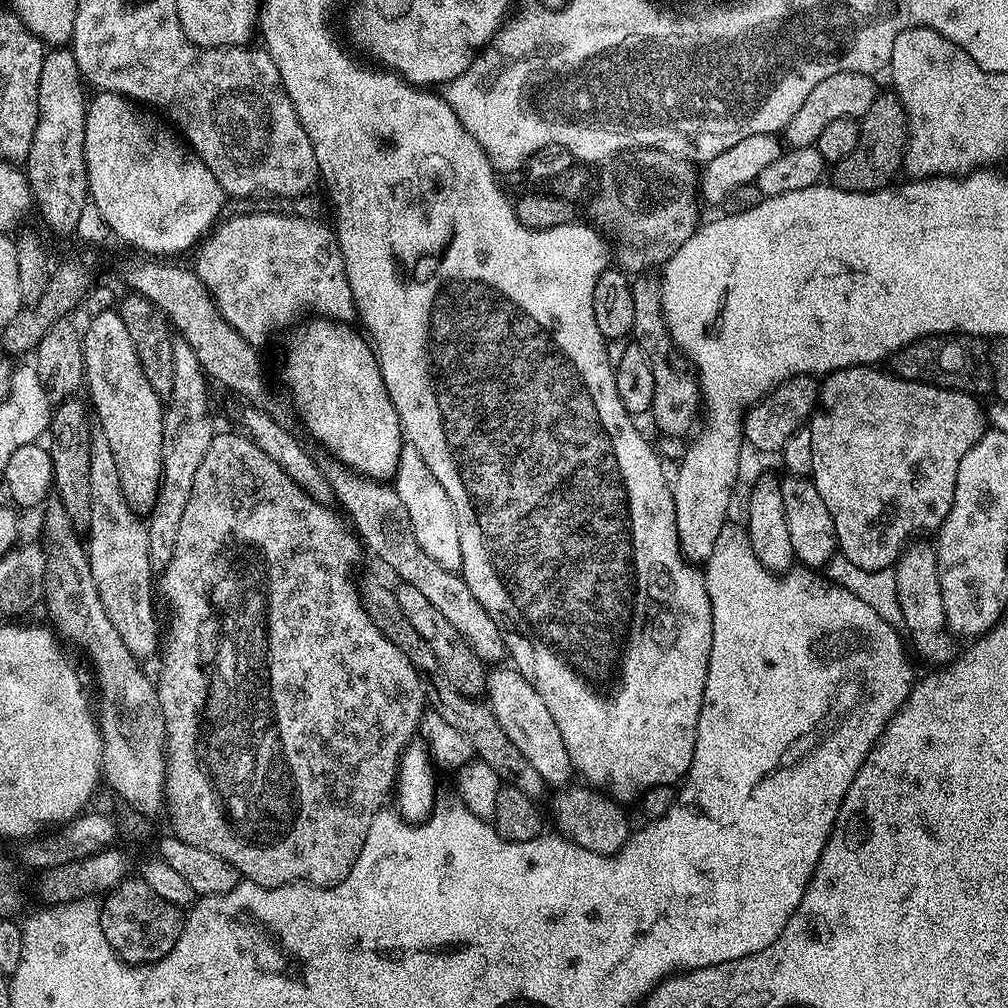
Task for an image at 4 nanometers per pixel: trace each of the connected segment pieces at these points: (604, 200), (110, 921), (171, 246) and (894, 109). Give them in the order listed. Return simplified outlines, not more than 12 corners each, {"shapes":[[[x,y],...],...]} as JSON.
{"shapes":[[[653,148],[598,172],[587,219],[623,271],[659,269],[698,227],[697,169]],[[147,879],[103,897],[102,934],[128,964],[152,964],[185,917]],[[113,92],[84,113],[91,207],[137,253],[217,223],[214,174]],[[895,91],[860,117],[858,146],[831,169],[847,192],[877,192],[897,179],[908,115]]]}

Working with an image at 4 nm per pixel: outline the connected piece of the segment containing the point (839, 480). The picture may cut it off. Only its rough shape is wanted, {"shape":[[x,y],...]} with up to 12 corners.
{"shape":[[859,364],[807,425],[839,555],[891,568],[984,437],[969,392]]}

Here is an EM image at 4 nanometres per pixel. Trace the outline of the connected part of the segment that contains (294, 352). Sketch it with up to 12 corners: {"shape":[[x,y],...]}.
{"shape":[[308,318],[284,360],[299,423],[391,481],[402,447],[376,353]]}

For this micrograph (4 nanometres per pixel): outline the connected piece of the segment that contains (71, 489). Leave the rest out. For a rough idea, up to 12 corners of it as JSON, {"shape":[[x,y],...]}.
{"shape":[[79,399],[52,411],[53,487],[79,529],[90,520],[92,422]]}

